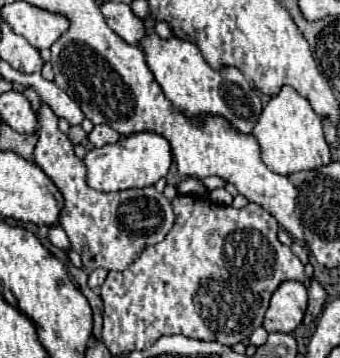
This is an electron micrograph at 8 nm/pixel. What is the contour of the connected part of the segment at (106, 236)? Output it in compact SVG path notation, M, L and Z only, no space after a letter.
M42 103L42 107L40 107L38 125L40 125L40 129L38 129L38 143L34 147L34 163L54 181L54 185L58 187L58 191L64 197L64 207L60 211L58 223L66 231L66 235L70 239L70 247L82 257L82 265L86 271L92 271L98 267L108 269L108 271L124 271L130 263L134 263L138 259L138 255L144 247L156 245L166 237L166 233L174 225L174 213L172 213L170 201L162 193L158 193L154 187L126 189L126 191L116 191L116 193L100 193L100 191L88 187L84 161L74 155L68 135L64 135L58 129L58 117L46 103Z

